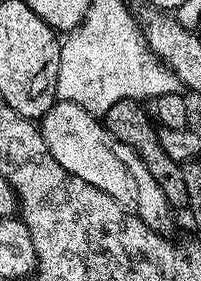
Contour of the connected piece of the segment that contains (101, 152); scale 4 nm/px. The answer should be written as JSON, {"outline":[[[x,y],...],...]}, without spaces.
{"outline":[[[55,102],[42,117],[40,131],[52,158],[56,158],[56,162],[60,162],[68,174],[80,178],[96,190],[106,188],[110,180],[118,180],[118,164],[122,164],[130,176],[138,176],[138,180],[152,179],[142,159],[127,144],[122,144],[120,138],[113,136],[99,117],[72,102]]]}

